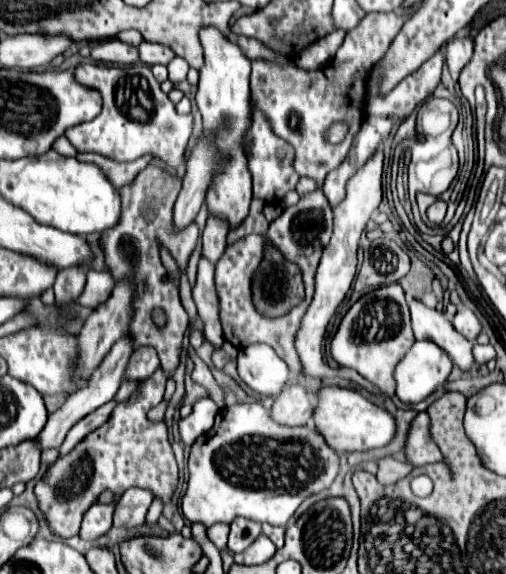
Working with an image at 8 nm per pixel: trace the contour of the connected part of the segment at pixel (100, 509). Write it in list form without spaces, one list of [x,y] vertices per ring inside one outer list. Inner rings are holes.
[[[94,503],[94,505],[84,513],[80,537],[82,537],[84,541],[94,541],[94,539],[106,535],[106,533],[110,531],[110,527],[112,527],[112,511],[114,511],[114,505]]]

